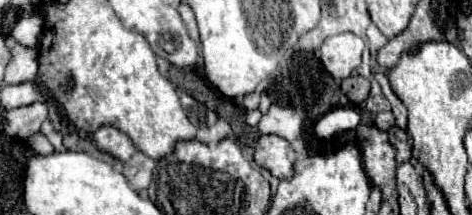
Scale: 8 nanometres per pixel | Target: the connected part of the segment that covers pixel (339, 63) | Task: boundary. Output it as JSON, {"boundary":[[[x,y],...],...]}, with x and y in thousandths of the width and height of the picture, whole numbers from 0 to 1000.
{"boundary":[[[718,153],[693,172],[680,209],[680,293],[714,377],[739,349],[767,349],[782,367],[782,349],[790,344],[784,214],[778,205],[778,191],[748,153]]]}

